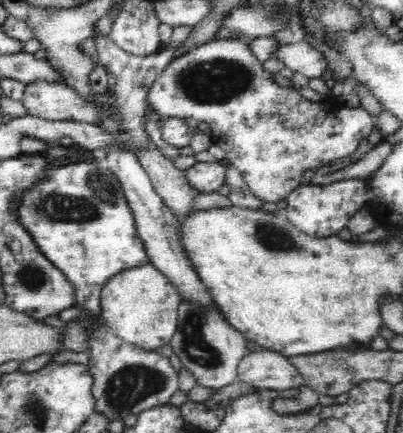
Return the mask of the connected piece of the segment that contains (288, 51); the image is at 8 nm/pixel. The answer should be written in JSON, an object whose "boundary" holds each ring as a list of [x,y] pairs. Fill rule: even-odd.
{"boundary":[[[306,40],[280,45],[278,51],[272,51],[272,59],[279,59],[284,63],[284,67],[302,73],[309,79],[322,78],[328,69],[328,61],[322,53],[312,48]]]}

